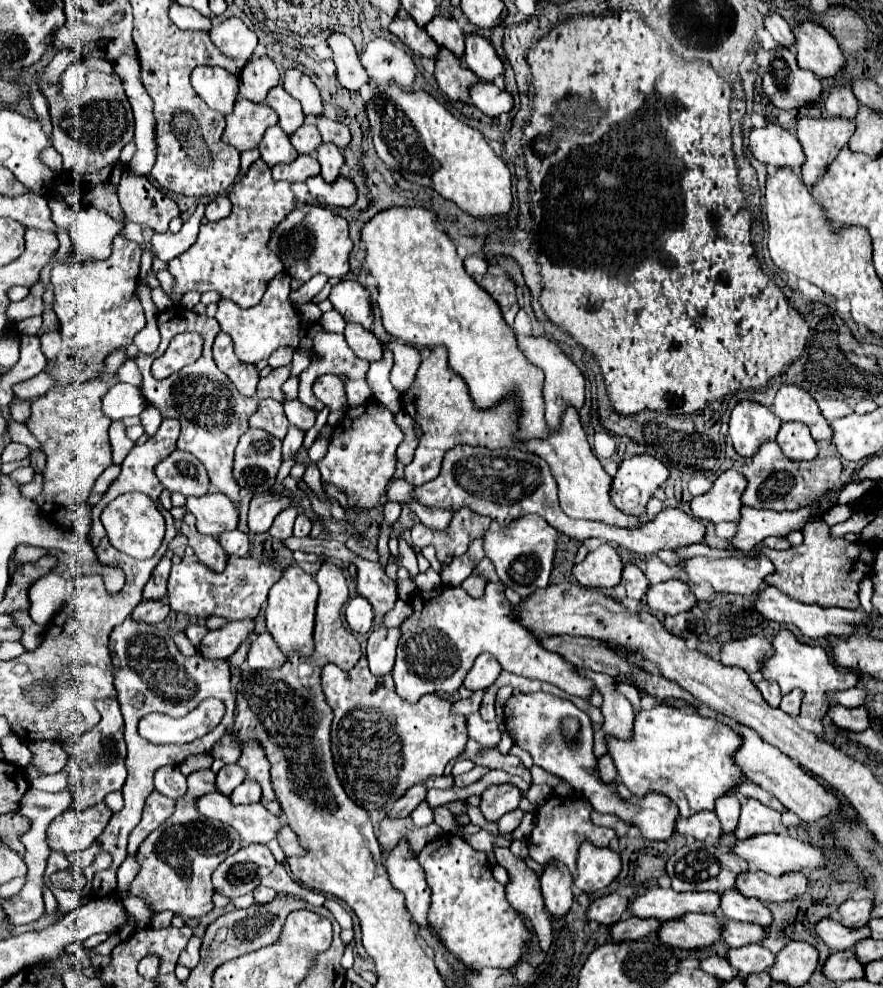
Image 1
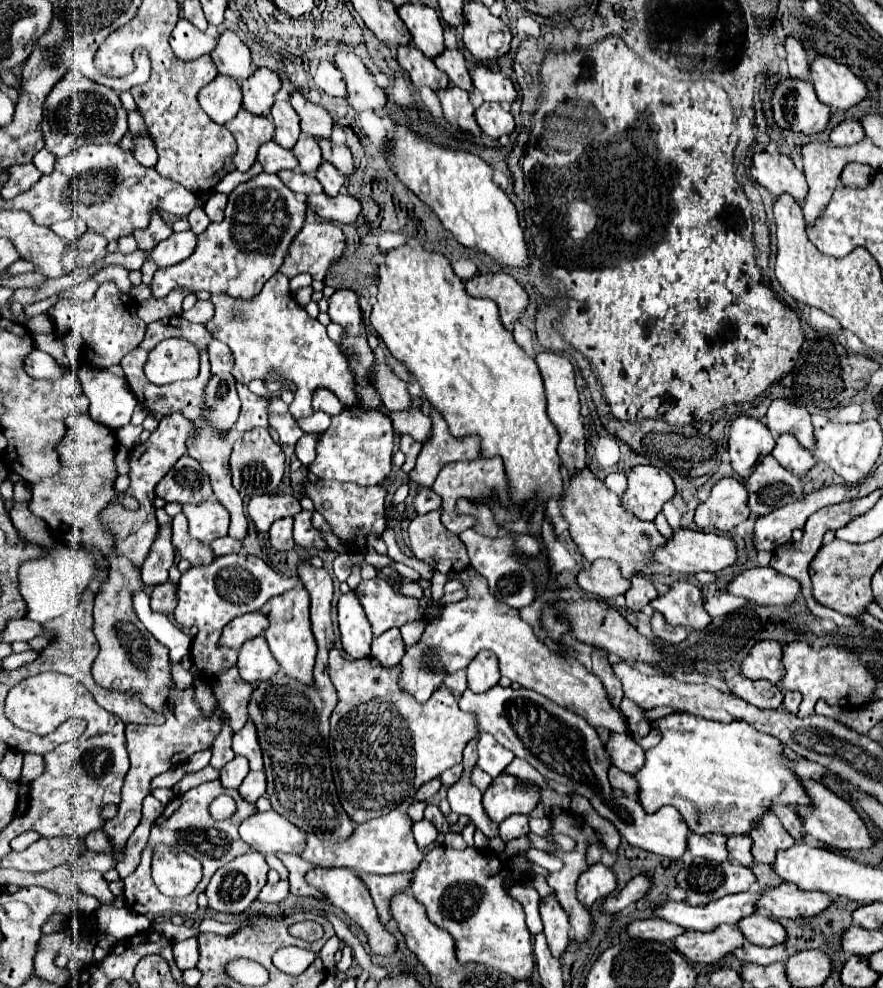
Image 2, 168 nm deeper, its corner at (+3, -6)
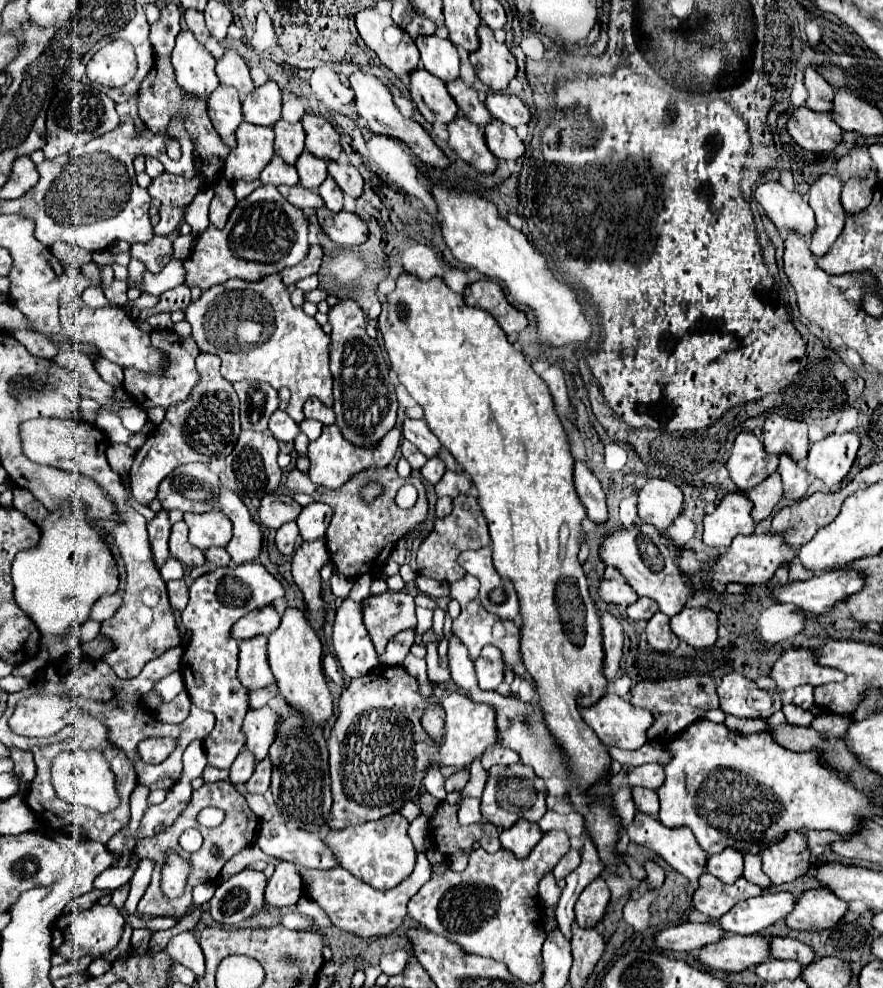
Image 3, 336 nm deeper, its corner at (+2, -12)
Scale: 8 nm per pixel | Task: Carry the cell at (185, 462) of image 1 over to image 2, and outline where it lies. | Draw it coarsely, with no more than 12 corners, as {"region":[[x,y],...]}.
{"region":[[182,455],[156,495],[182,505],[204,503],[212,487],[200,463]]}

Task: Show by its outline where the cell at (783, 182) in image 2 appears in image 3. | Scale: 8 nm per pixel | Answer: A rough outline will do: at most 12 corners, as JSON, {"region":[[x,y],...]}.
{"region":[[763,181],[755,199],[781,235],[813,235],[813,209],[797,191]]}

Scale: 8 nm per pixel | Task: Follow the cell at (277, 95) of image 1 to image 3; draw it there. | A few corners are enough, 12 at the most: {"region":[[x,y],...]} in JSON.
{"region":[[277,121],[275,155],[295,165],[303,153],[301,123]]}

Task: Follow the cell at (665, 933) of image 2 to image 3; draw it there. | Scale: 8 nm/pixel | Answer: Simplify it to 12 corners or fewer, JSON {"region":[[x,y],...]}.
{"region":[[717,921],[681,923],[657,935],[657,947],[699,951],[725,933]]}

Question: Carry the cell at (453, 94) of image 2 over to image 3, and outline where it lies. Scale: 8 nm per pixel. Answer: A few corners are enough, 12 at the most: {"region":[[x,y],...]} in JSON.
{"region":[[461,113],[447,125],[449,147],[483,175],[497,169],[483,131]]}

